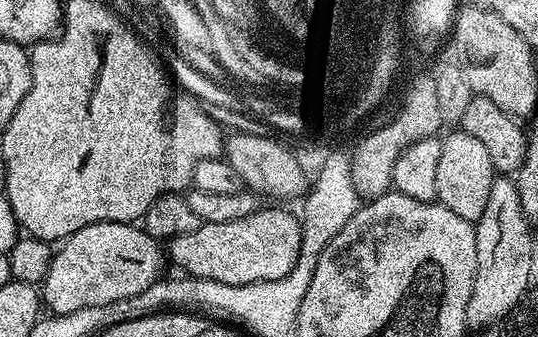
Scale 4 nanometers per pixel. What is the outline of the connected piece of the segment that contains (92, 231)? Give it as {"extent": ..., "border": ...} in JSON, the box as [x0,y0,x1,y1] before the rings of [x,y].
{"extent":[40,221,168,315],"border":[[[100,221],[84,225],[59,247],[62,248],[53,252],[48,273],[40,284],[42,302],[50,315],[76,313],[76,309],[136,297],[136,293],[144,293],[148,285],[163,278],[162,266],[168,263],[163,244],[134,223]]]}

